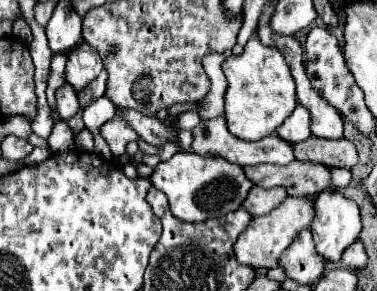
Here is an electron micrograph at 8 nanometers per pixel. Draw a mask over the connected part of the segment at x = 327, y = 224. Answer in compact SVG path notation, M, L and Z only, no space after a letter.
M324 191L316 197L316 217L312 221L312 235L316 251L334 261L340 261L346 247L360 235L360 209L340 191Z

